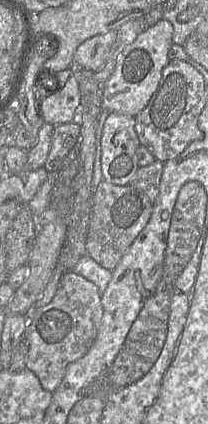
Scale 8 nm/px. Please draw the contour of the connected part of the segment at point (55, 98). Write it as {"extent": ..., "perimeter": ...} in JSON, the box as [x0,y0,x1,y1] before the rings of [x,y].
{"extent":[38,75,80,126],"perimeter":[[[78,75],[68,76],[65,85],[56,92],[47,91],[43,85],[38,88],[38,110],[42,122],[59,126],[76,121],[80,112]]]}

